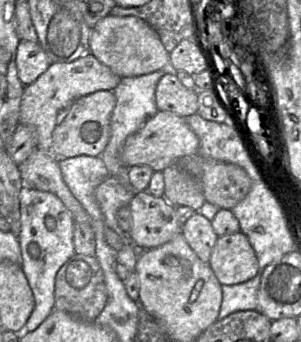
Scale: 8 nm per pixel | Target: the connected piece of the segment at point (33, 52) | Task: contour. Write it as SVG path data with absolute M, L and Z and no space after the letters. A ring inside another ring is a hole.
M20 40L16 65L18 77L26 86L32 84L52 64L39 42Z

